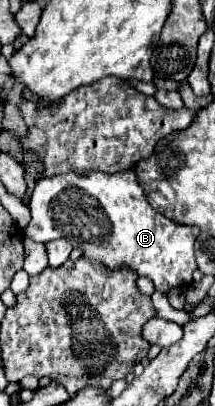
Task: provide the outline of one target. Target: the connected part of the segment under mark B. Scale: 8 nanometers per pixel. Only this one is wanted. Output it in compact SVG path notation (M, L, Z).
M134 170L128 172L116 172L116 174L104 174L104 172L66 172L60 176L48 176L42 178L30 198L30 212L32 222L24 230L26 236L30 236L34 242L50 242L56 238L68 238L74 248L82 248L84 258L88 260L100 260L108 268L128 266L138 276L146 276L154 282L156 290L170 292L172 288L192 284L192 272L197 268L194 260L194 240L199 236L197 226L180 226L160 212L156 212L146 196L142 186L138 184L138 178Z

